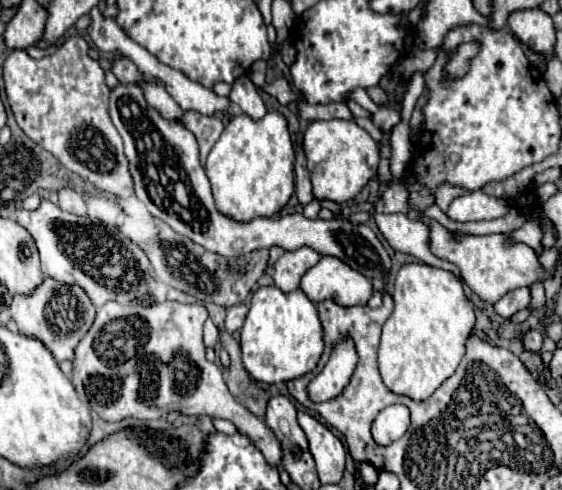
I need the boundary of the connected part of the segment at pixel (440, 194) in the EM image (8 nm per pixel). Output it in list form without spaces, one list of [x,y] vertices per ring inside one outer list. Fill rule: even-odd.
[[[441,184],[435,192],[435,204],[445,212],[449,208],[449,204],[459,198],[459,196],[467,196],[469,192],[465,188],[459,188],[459,186],[449,186],[449,184]]]

